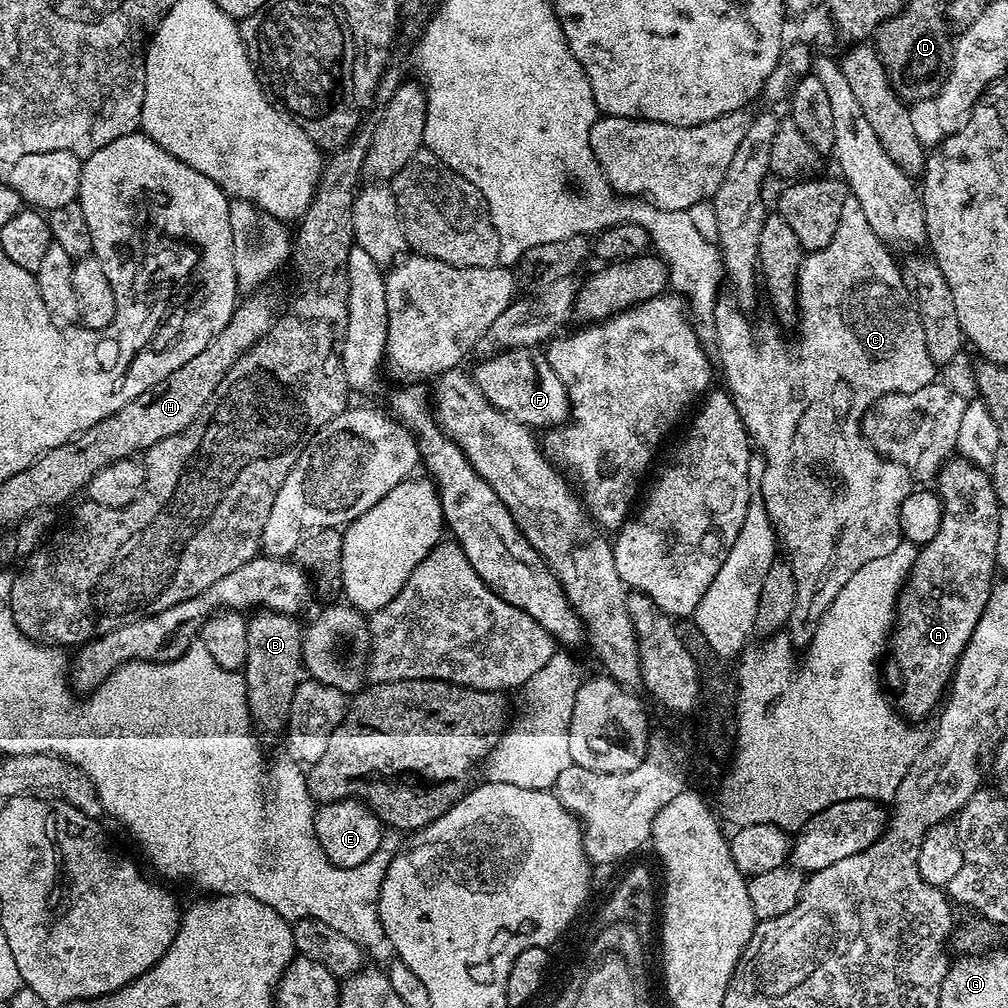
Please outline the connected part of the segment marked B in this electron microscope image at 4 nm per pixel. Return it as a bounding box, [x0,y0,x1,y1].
[242,610,302,733]

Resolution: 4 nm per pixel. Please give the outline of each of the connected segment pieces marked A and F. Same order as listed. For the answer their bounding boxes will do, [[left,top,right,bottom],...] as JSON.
[[890,462,1002,722],[472,348,571,428]]

